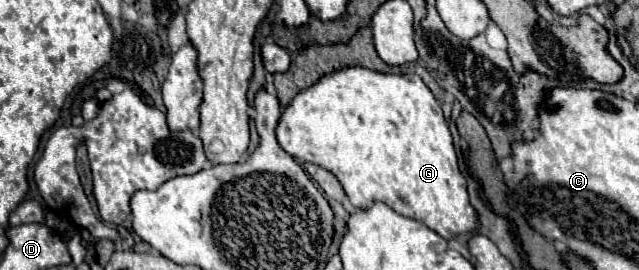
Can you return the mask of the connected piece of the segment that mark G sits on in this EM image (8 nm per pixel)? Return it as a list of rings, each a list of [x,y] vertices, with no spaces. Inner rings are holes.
[[[343,67],[327,73],[315,85],[299,91],[283,109],[277,141],[293,159],[311,161],[331,171],[357,209],[369,209],[373,201],[383,201],[399,215],[425,223],[443,239],[477,229],[477,215],[469,203],[449,127],[437,99],[419,75],[377,73],[365,67]]]

